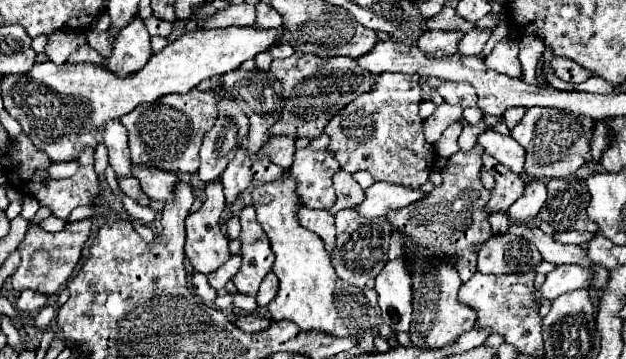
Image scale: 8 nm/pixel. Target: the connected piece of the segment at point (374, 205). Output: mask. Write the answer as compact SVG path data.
M375 182L371 188L365 190L365 200L357 206L357 212L367 218L377 218L389 214L391 210L401 210L425 196L425 192L401 184Z

